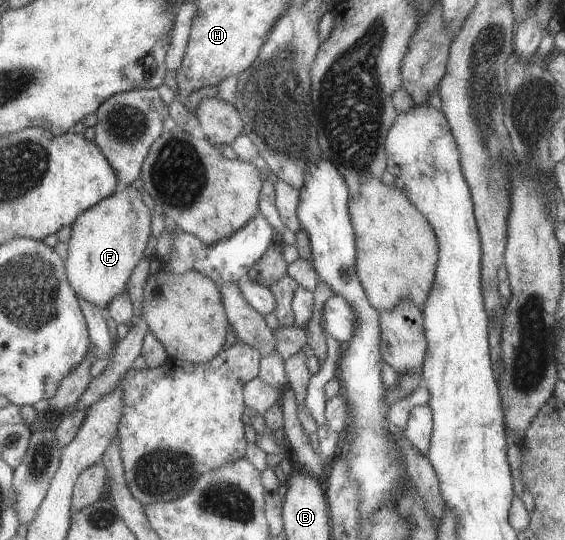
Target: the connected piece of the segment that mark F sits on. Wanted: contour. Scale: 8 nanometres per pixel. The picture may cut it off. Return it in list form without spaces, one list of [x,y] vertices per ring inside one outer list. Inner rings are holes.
[[[118,187],[112,195],[80,212],[70,229],[70,237],[64,244],[68,283],[79,300],[105,309],[112,297],[124,293],[130,274],[141,259],[151,235],[150,213],[142,201],[140,189]]]

